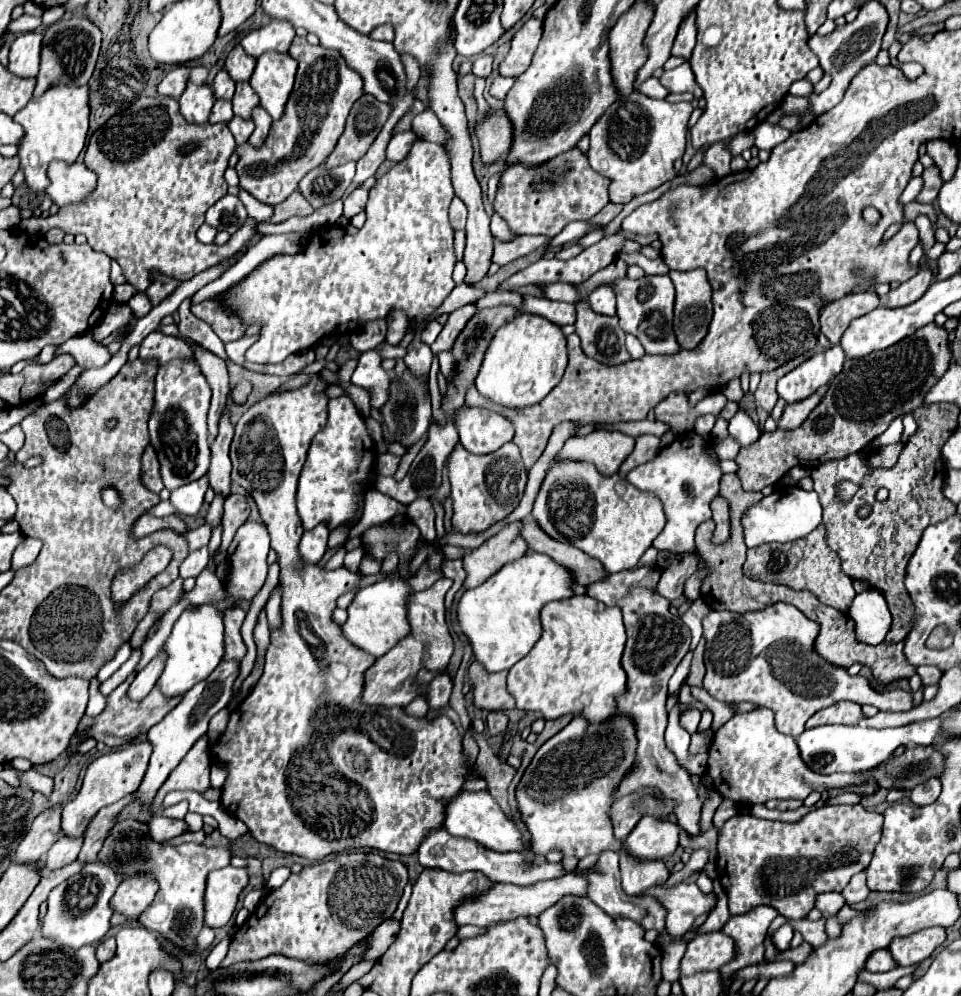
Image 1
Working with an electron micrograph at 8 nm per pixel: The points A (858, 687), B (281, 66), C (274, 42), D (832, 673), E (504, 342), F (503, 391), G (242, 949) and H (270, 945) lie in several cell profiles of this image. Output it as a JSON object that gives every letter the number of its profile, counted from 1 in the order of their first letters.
{"A":1,"B":2,"C":3,"D":1,"E":4,"F":4,"G":5,"H":5}

